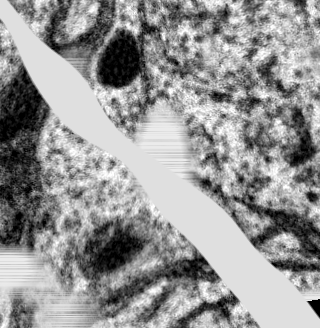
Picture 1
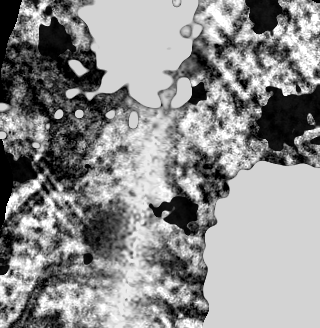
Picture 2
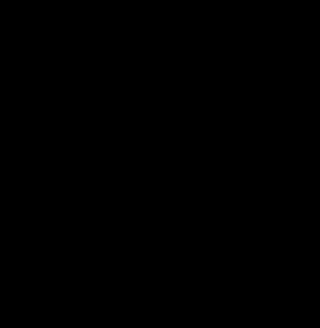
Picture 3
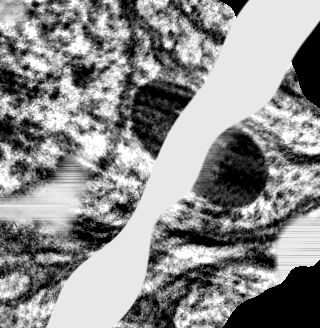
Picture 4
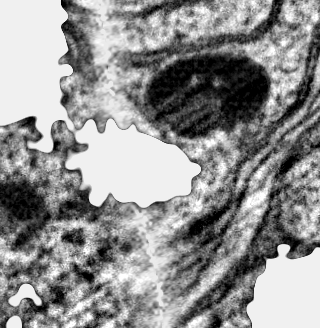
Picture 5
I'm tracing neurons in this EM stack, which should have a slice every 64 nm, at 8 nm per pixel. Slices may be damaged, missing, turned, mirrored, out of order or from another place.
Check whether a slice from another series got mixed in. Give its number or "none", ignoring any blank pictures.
none

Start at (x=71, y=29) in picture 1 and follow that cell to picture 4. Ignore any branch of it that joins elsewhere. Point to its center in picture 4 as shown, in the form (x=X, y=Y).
(x=9, y=287)

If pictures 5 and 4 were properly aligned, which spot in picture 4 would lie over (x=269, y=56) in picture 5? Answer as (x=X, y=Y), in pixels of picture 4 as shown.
(x=283, y=176)

